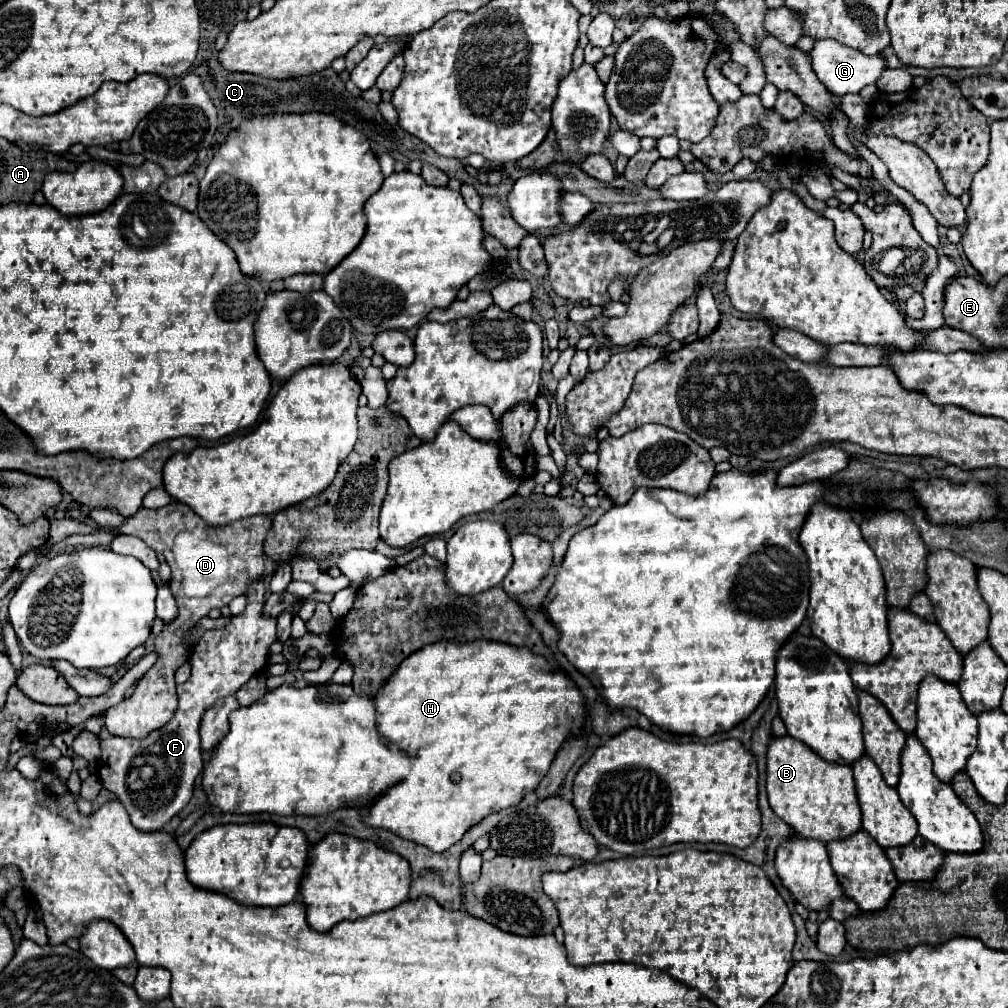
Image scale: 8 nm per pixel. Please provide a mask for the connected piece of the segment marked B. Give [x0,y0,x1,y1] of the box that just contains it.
[766,738,860,842]

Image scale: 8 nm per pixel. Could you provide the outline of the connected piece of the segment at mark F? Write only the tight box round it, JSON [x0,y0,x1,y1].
[98,580,278,832]

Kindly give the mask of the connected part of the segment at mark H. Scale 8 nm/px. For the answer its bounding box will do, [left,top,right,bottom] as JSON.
[360,642,586,852]

